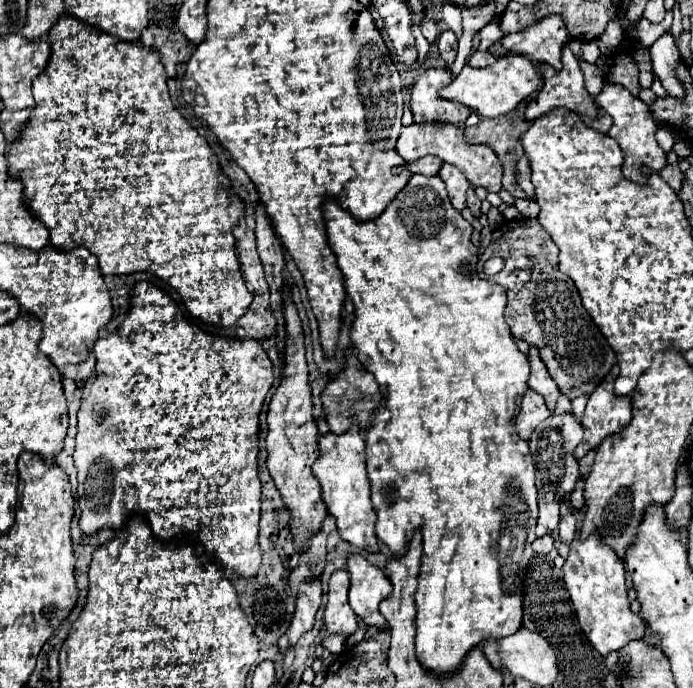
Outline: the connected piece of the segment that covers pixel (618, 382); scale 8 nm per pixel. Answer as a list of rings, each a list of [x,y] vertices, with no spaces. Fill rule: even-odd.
[[[617,377],[615,379],[615,393],[617,395],[631,395],[631,391],[635,389],[639,377]]]

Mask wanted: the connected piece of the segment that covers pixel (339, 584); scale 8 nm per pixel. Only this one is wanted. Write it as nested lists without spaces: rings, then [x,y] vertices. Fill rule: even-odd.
[[[339,569],[329,579],[327,605],[323,613],[323,621],[329,633],[351,635],[357,629],[357,617],[347,603],[347,591],[349,591],[349,573],[345,569]]]

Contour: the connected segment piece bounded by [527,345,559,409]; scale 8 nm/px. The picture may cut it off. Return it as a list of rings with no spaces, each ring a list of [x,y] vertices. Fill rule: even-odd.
[[[529,347],[529,363],[531,363],[531,375],[529,375],[529,389],[541,393],[545,397],[545,403],[549,409],[555,407],[557,397],[559,397],[559,389],[555,385],[555,381],[551,381],[551,375],[547,373],[547,367],[543,365],[539,353],[535,351],[535,347]]]

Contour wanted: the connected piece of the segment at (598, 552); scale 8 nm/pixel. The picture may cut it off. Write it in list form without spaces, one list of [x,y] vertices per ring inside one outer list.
[[[581,507],[577,513],[577,531],[573,541],[569,543],[569,557],[563,565],[563,581],[571,595],[571,603],[575,607],[579,625],[591,645],[607,657],[611,651],[619,651],[629,641],[645,637],[645,625],[643,619],[629,609],[627,601],[627,589],[625,589],[625,565],[623,559],[603,543],[599,533],[589,535],[587,539],[581,539],[579,527],[585,519],[585,507]]]

